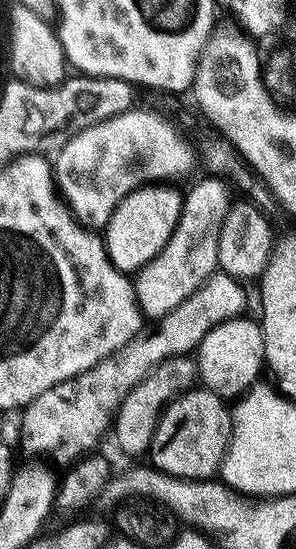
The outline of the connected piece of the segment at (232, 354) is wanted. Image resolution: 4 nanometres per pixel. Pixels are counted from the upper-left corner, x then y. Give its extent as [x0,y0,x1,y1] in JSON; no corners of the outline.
[198,316,266,400]

